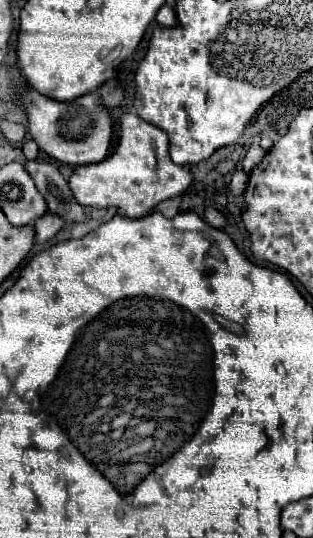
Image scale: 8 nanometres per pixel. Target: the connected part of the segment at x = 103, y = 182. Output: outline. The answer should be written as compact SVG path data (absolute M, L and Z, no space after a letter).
M124 113L120 117L120 139L114 153L100 163L74 167L68 177L68 187L74 199L80 201L80 205L120 207L126 217L138 219L160 201L182 195L192 183L192 175L186 167L172 163L168 155L168 139L156 139L156 135L166 133L134 113Z

